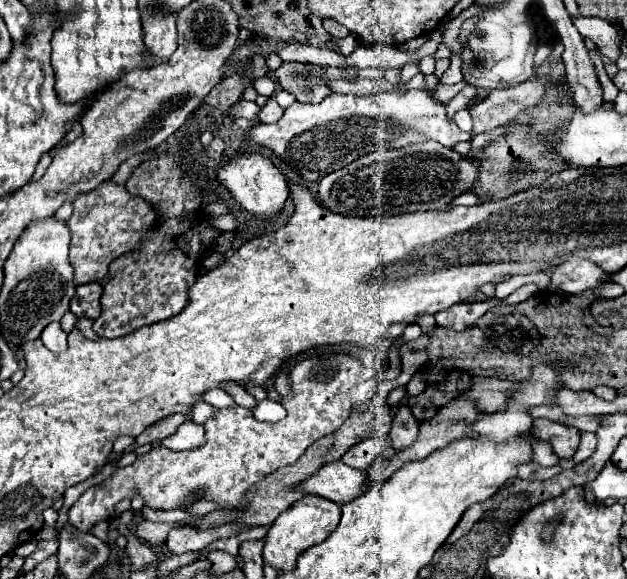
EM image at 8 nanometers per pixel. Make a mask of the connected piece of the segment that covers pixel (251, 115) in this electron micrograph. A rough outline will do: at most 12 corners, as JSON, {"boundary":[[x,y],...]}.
{"boundary":[[256,102],[234,104],[232,116],[256,120],[260,106]]}

